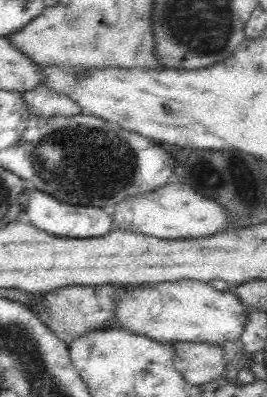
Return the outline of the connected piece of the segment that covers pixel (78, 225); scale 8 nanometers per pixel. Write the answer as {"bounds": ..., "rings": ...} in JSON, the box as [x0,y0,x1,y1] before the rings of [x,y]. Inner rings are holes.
{"bounds":[23,186,114,239],"rings":[[[26,186],[23,195],[27,197],[27,203],[24,205],[24,212],[30,224],[36,230],[45,232],[47,235],[53,235],[65,239],[87,239],[100,238],[106,236],[114,226],[112,219],[102,212],[99,208],[87,208],[81,205],[67,205],[57,201],[56,197],[49,193],[41,192],[35,188]]]}

